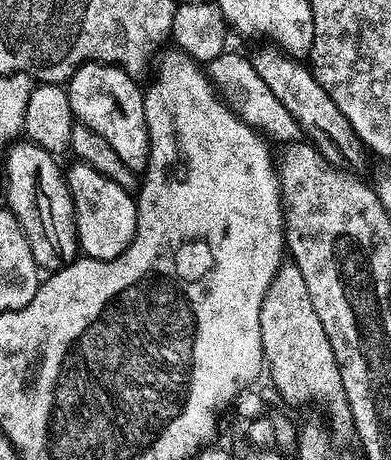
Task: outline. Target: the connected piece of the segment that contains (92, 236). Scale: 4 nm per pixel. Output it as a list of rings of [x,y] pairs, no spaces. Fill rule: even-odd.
[[[81,161],[72,163],[64,174],[74,201],[76,238],[80,251],[90,259],[113,260],[129,247],[137,231],[135,196],[90,164]]]

